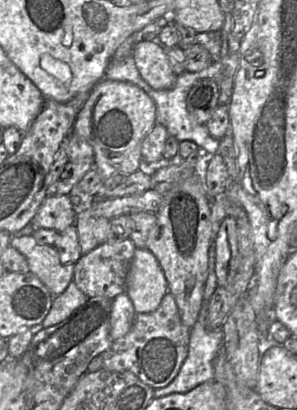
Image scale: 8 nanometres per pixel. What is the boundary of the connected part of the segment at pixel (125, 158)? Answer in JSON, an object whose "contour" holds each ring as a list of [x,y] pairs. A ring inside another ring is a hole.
{"contour":[[[105,77],[90,91],[71,134],[84,138],[94,150],[94,167],[102,181],[114,174],[132,174],[141,164],[142,142],[156,124],[156,105],[139,86]]]}

